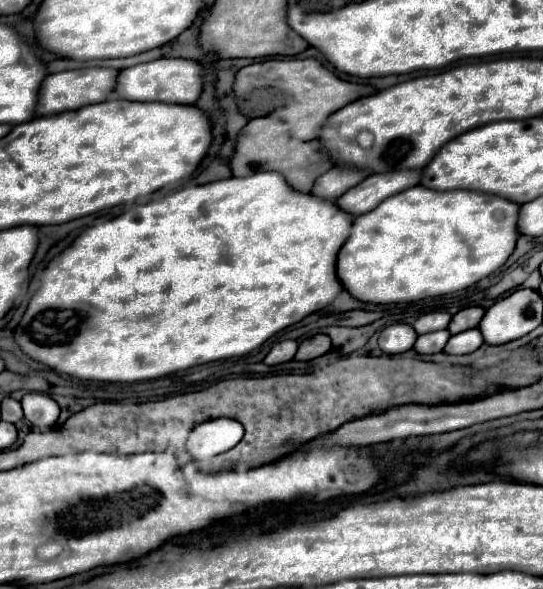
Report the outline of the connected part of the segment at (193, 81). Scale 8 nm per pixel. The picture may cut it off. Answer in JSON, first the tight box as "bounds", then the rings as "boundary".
{"bounds":[112,59,202,105],"boundary":[[[156,59],[150,63],[134,65],[122,69],[116,77],[116,87],[112,91],[114,97],[140,101],[140,103],[178,103],[178,105],[192,105],[200,91],[202,91],[202,77],[200,65],[196,61],[186,59]]]}

